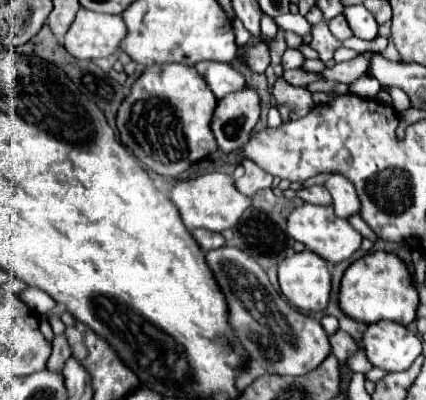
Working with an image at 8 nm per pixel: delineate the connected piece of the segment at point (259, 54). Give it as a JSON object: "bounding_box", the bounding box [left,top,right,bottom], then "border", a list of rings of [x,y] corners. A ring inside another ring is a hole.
{"bounding_box":[246,45,270,73],"border":[[[254,45],[252,49],[248,49],[246,53],[246,59],[248,59],[248,67],[254,71],[254,73],[264,73],[266,67],[270,65],[270,51],[266,45]]]}

